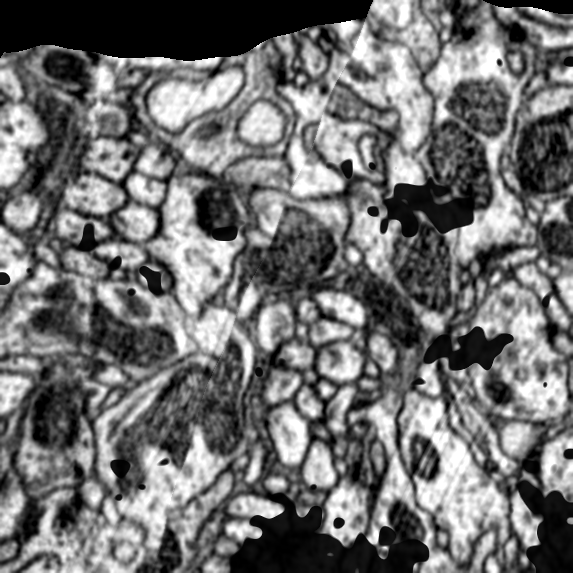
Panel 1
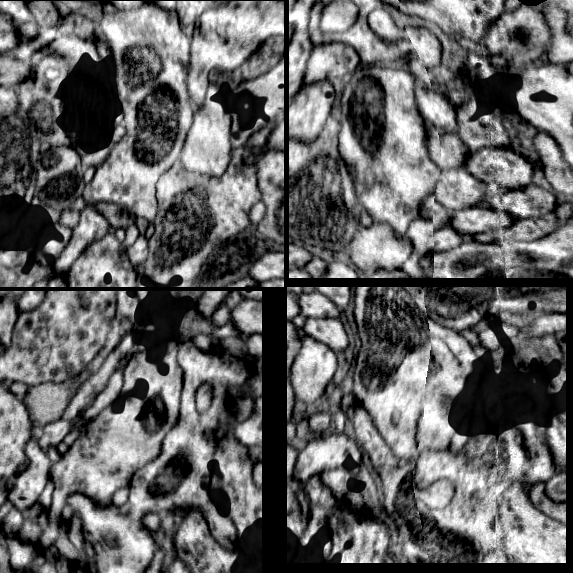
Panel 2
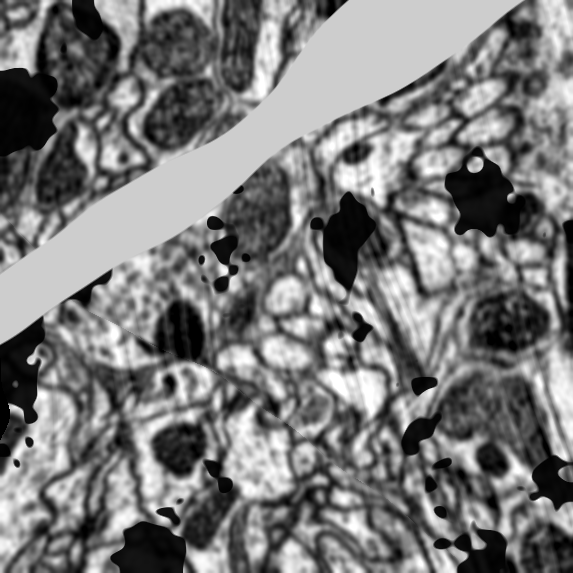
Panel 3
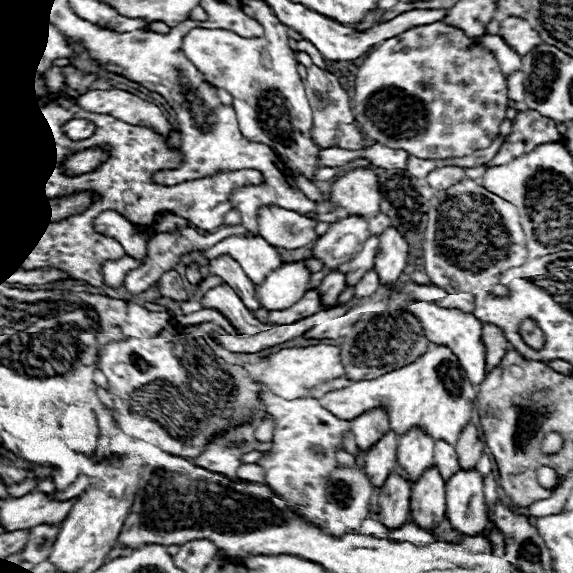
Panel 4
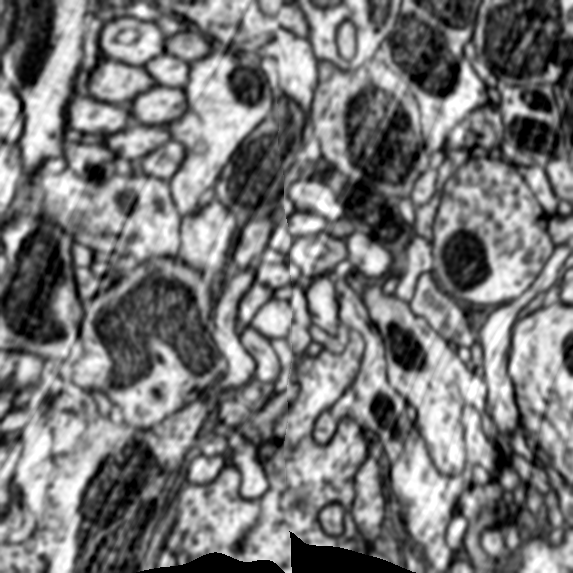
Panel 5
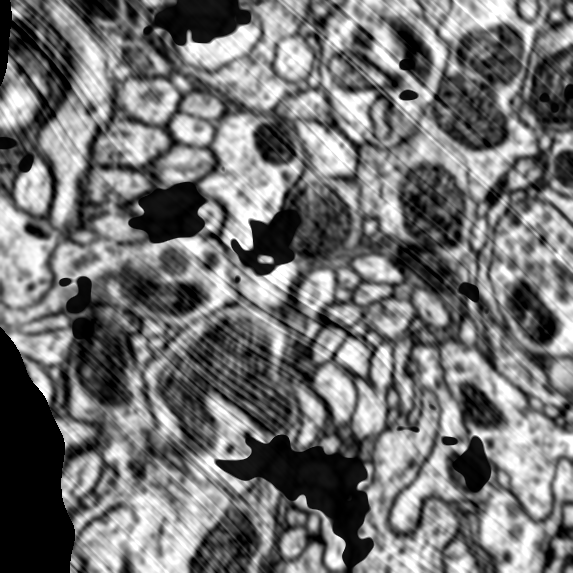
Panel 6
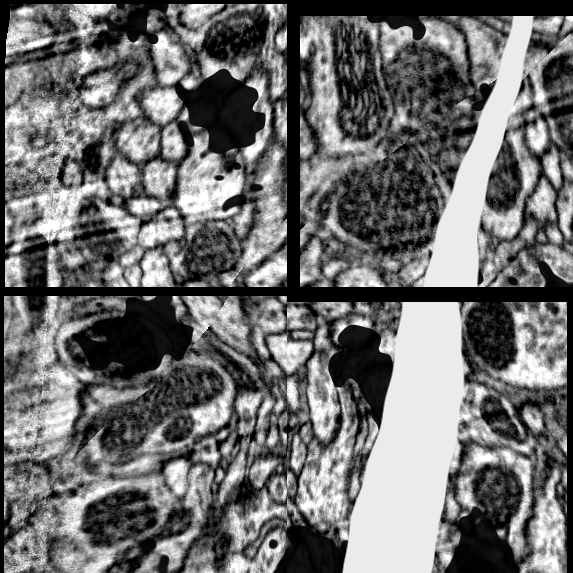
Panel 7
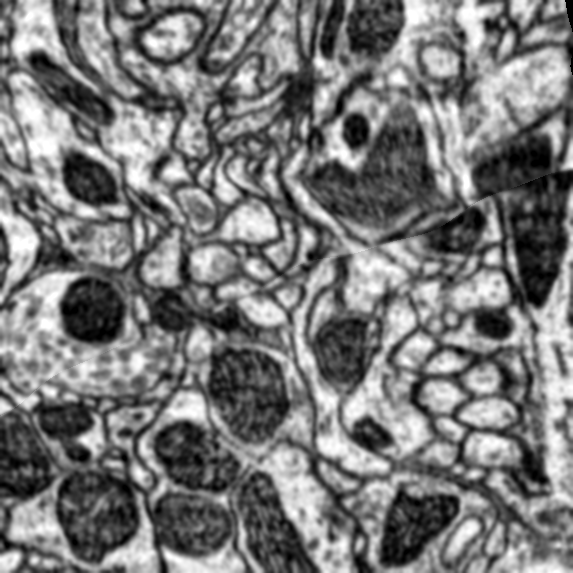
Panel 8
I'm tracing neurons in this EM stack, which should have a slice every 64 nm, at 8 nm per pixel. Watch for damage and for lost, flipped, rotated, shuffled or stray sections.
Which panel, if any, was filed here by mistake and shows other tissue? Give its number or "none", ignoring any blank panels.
none

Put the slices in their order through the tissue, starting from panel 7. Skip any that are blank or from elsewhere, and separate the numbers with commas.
7, 3, 8, 4, 5, 6, 1, 2

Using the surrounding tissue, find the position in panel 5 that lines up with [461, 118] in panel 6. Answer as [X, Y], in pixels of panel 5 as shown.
[413, 55]

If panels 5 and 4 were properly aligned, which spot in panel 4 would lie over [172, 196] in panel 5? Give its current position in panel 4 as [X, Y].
[339, 416]

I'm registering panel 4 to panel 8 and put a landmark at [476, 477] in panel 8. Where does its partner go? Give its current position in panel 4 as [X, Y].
[492, 477]

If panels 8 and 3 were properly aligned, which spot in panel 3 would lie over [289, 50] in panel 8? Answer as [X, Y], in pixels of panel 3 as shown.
[410, 546]

